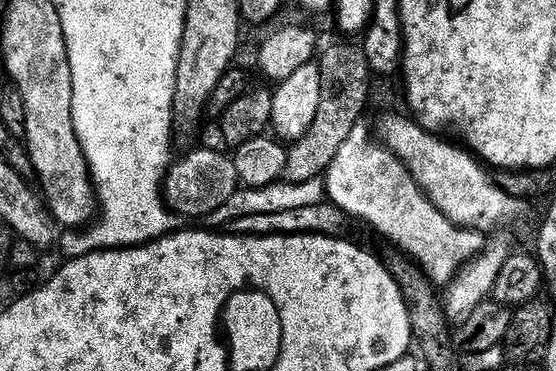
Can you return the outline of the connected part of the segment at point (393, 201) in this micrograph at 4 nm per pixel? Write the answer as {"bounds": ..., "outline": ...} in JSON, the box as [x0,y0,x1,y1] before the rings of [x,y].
{"bounds":[326,125,485,284],"outline":[[[357,125],[354,133],[346,137],[346,145],[338,149],[338,157],[334,157],[326,172],[327,198],[353,220],[369,223],[390,242],[397,243],[403,254],[424,268],[433,284],[451,284],[469,262],[470,255],[484,249],[485,236],[451,223],[447,214],[424,194],[403,158],[389,151],[377,136],[376,139],[364,125]]]}

